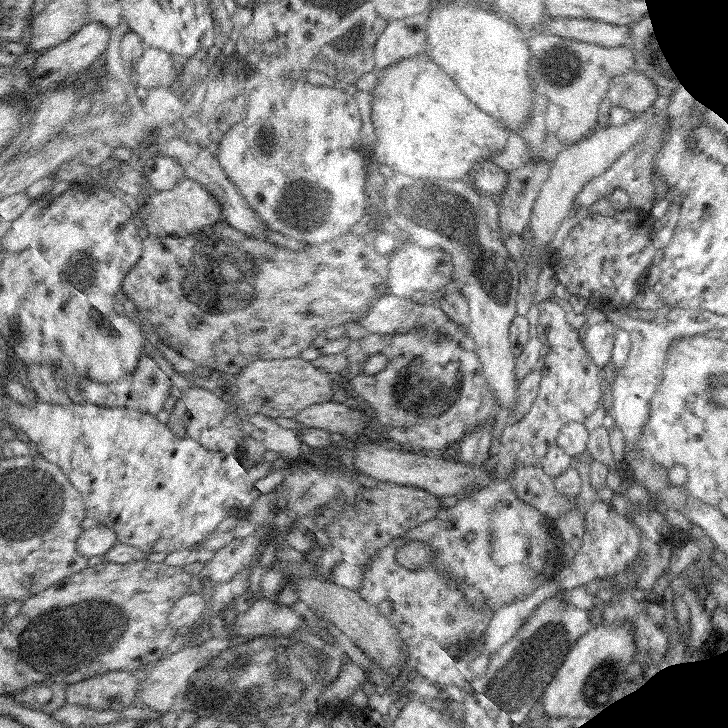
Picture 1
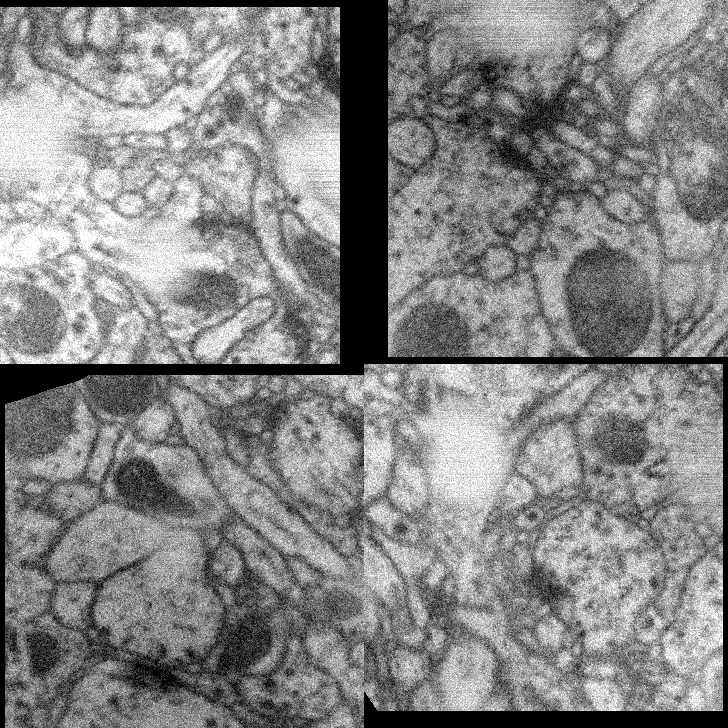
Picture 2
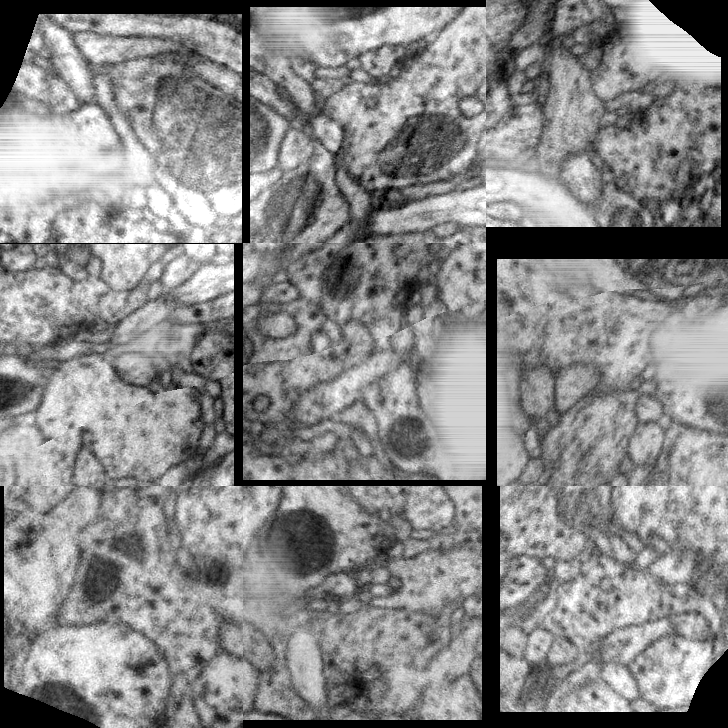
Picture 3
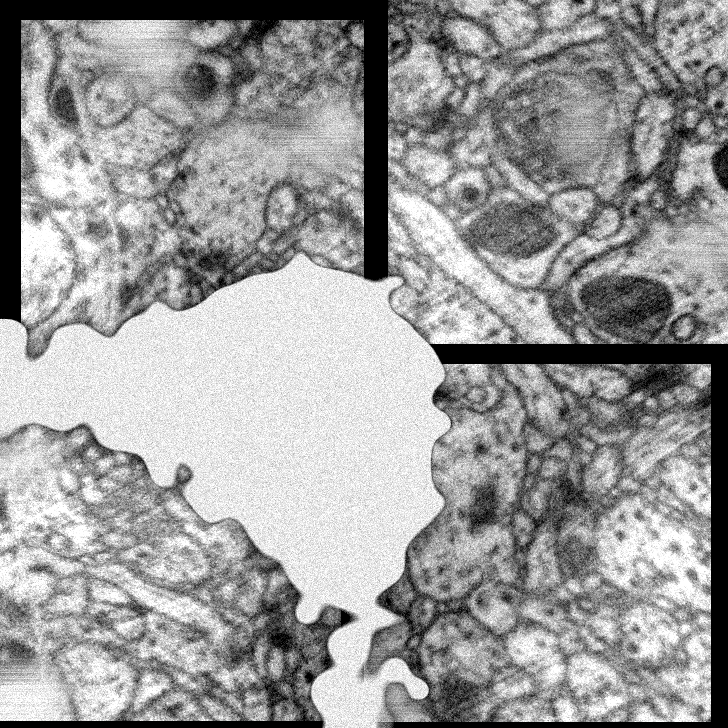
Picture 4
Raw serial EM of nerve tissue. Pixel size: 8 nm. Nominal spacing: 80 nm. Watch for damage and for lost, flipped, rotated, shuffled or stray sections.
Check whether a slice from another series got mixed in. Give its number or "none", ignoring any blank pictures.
none

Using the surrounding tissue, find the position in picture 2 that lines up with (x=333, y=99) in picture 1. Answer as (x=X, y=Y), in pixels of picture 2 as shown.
(x=92, y=683)

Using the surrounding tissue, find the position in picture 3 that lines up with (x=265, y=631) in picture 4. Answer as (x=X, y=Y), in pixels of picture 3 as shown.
(x=597, y=546)

